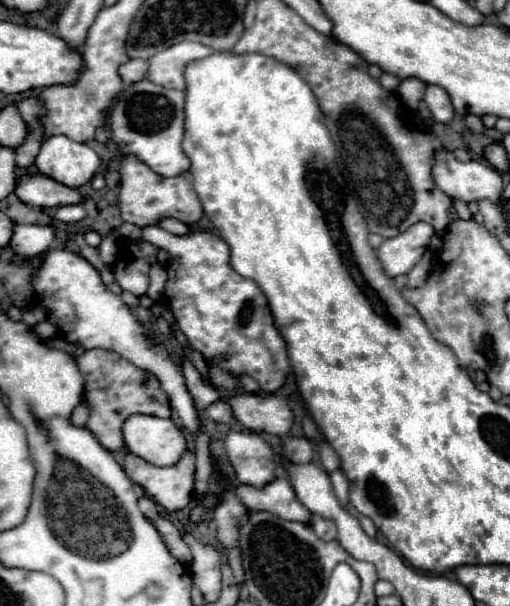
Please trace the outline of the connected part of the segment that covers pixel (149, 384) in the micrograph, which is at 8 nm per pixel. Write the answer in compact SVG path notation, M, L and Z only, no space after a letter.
M89 349L77 357L77 365L85 375L85 401L91 409L91 415L85 427L95 433L95 437L105 449L117 451L123 447L121 425L129 415L133 413L145 413L145 415L155 415L155 417L171 415L167 395L159 387L157 379L151 373L137 369L115 351Z

